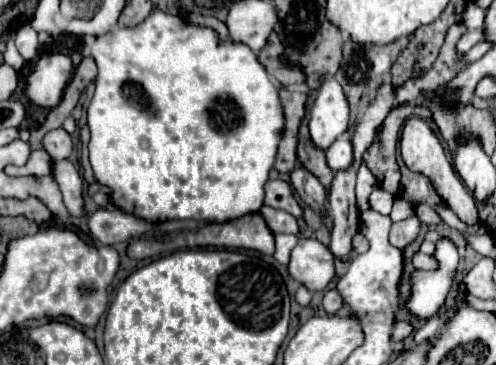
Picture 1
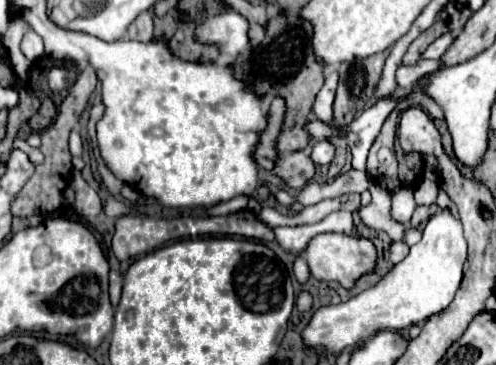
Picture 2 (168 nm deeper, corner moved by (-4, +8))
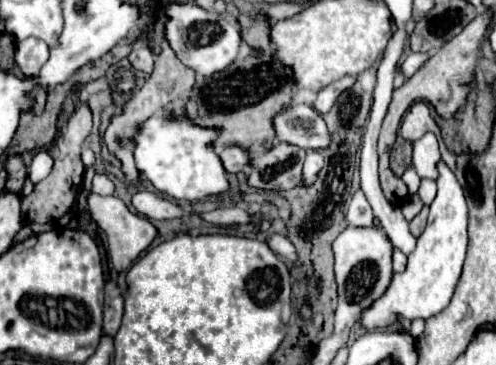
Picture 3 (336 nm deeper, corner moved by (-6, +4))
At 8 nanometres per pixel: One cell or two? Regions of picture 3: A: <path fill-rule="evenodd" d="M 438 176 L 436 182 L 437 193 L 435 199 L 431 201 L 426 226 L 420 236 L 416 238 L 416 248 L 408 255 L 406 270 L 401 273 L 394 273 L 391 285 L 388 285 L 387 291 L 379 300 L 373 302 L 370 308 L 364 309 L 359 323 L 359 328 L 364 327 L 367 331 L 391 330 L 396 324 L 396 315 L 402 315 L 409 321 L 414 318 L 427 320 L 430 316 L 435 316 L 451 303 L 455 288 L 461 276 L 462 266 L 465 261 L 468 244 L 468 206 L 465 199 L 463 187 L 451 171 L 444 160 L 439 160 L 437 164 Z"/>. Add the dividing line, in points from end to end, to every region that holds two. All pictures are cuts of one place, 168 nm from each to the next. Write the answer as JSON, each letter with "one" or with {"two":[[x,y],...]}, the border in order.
{"A":"one"}

